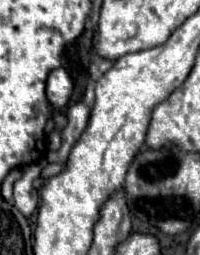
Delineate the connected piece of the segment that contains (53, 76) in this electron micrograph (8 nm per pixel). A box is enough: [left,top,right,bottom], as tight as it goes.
[47,67,73,109]

